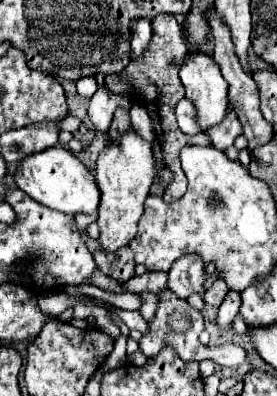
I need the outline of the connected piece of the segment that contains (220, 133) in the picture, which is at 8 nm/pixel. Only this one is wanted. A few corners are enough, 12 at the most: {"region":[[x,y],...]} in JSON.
{"region":[[228,112],[224,124],[206,130],[212,146],[226,150],[242,134],[234,112]]}

